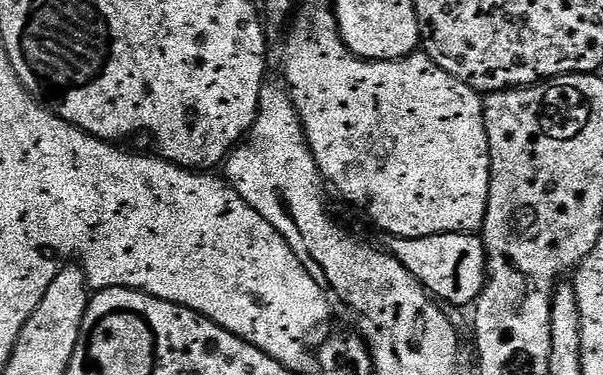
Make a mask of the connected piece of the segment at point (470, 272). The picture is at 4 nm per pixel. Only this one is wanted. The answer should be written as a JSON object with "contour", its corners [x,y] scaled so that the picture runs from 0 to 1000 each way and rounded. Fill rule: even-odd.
{"contour":[[[751,619],[746,627],[711,627],[710,635],[663,637],[640,629],[642,669],[685,731],[708,776],[735,808],[753,816],[784,813],[804,768],[806,661],[799,637],[788,621]]]}

